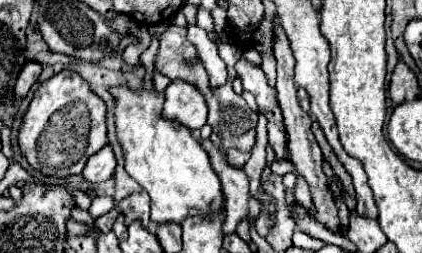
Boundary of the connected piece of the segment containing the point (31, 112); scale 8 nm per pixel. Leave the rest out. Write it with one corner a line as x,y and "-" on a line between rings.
61,71
43,81
19,129
19,145
27,161
47,177
79,175
87,163
89,137
107,137
107,107
75,71

